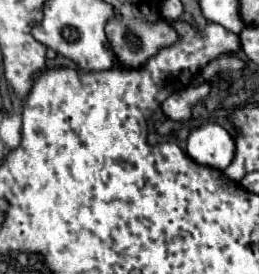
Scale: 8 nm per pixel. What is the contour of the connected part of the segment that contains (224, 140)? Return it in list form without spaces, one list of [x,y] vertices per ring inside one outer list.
[[[207,124],[191,132],[187,140],[187,154],[197,164],[225,170],[233,162],[235,142],[223,126]]]

